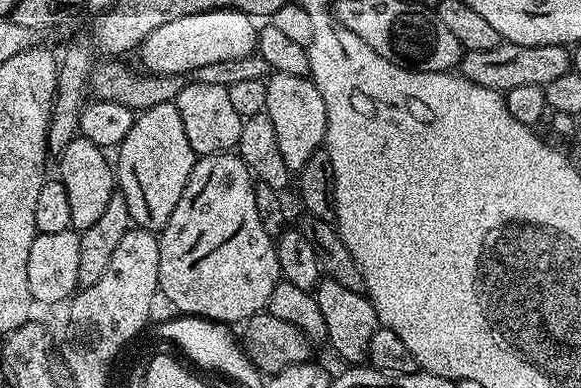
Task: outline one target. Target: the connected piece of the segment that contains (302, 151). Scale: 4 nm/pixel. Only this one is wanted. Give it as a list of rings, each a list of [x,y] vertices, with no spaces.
[[[287,72],[270,73],[265,87],[267,104],[264,114],[275,127],[275,140],[279,144],[279,152],[290,172],[300,172],[303,164],[307,164],[307,160],[311,160],[311,156],[324,147],[327,104],[323,104],[323,96],[313,83],[312,77],[287,76]]]

